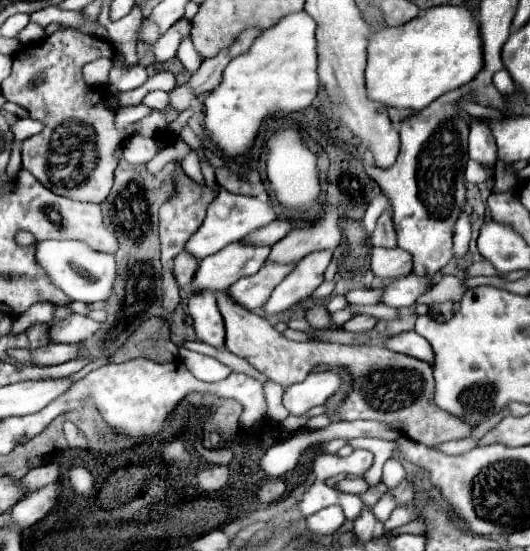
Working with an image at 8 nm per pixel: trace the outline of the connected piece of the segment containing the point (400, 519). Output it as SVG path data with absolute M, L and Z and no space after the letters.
M398 506L398 508L390 514L390 518L384 522L384 528L386 528L386 530L394 530L394 528L398 528L398 526L404 526L404 524L412 522L412 520L416 520L416 510L414 510L414 508L406 508L406 506Z

